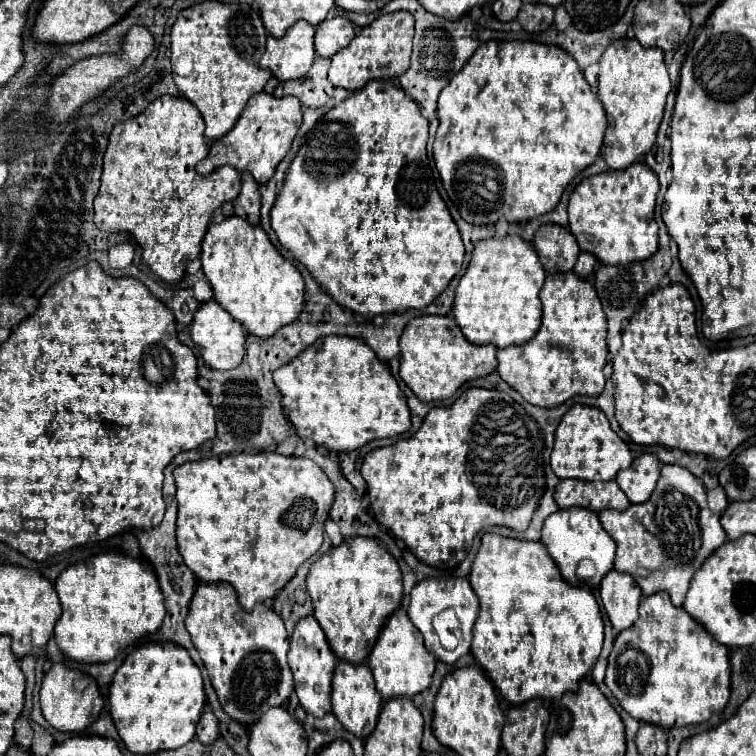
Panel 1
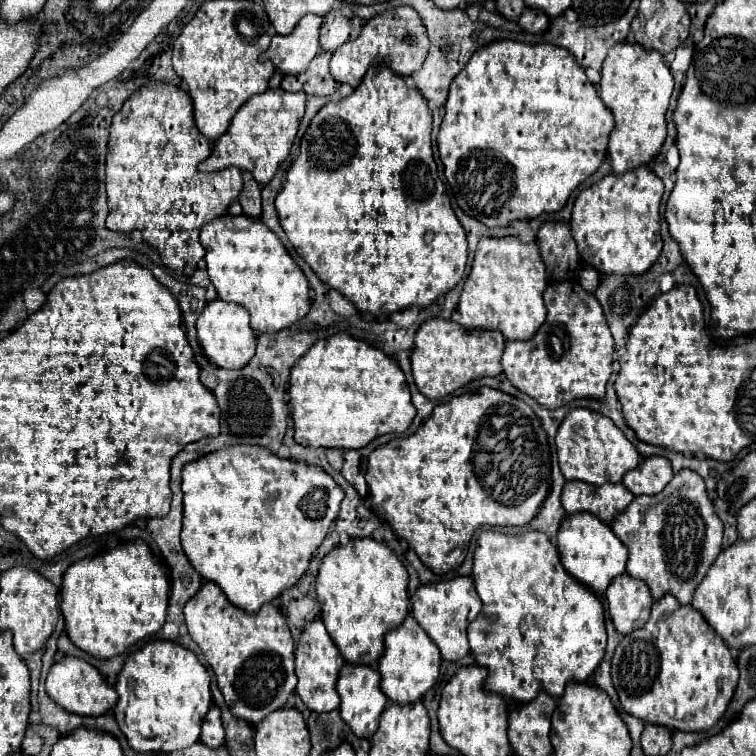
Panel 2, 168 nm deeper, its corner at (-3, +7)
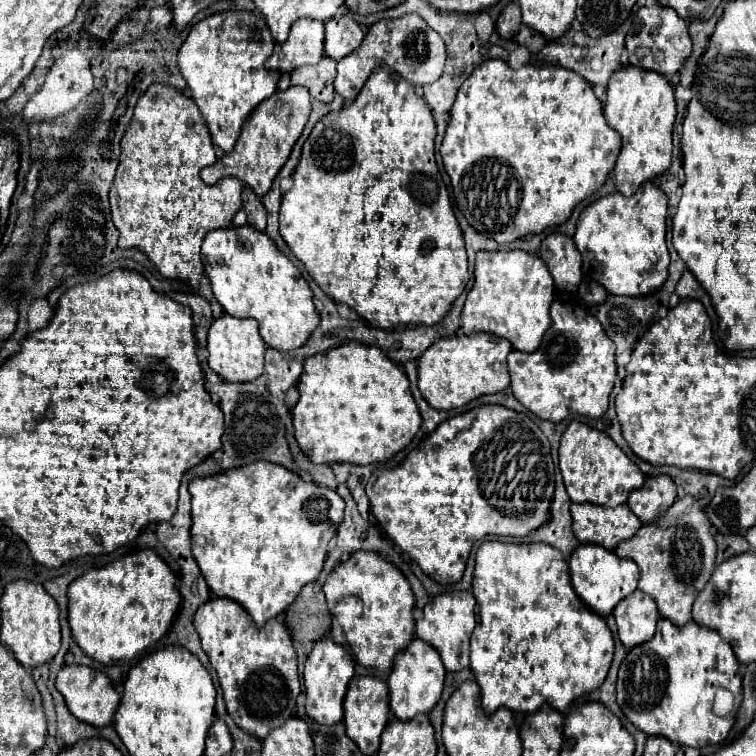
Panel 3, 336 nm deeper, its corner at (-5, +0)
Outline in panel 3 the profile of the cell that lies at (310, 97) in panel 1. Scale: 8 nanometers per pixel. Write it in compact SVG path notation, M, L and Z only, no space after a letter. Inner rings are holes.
M323 57L315 65L299 67L291 73L291 85L303 85L309 89L311 97L321 103L331 103L335 97L333 89L335 79L335 61L331 57Z

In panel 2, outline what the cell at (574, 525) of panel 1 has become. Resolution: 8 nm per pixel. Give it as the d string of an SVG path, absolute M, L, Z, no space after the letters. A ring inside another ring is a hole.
M567 516L567 524L559 528L557 542L563 568L569 576L591 588L595 594L603 594L617 576L625 574L625 564L629 558L627 546L611 532L607 524L595 520L595 516Z

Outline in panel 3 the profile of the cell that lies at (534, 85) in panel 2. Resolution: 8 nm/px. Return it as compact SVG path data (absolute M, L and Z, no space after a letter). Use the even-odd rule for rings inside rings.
M489 59L485 63L481 63L477 67L477 71L473 71L473 75L469 75L469 79L465 79L465 83L461 85L461 91L457 93L457 99L453 103L451 109L451 119L445 131L445 139L441 145L441 157L443 157L443 165L445 171L451 177L451 185L453 185L453 197L457 207L461 209L461 213L465 215L465 219L469 221L469 225L473 229L477 229L479 233L483 233L489 239L495 239L497 243L511 243L519 237L525 237L527 233L541 233L545 227L553 227L553 225L561 225L565 223L575 205L579 201L583 201L587 195L591 195L593 191L597 191L607 175L611 173L615 159L619 155L619 133L615 129L609 127L609 123L603 117L603 105L601 101L595 97L591 83L585 81L581 75L573 73L571 69L565 67L535 67L535 65L523 65L519 69L511 69L505 61L501 59Z

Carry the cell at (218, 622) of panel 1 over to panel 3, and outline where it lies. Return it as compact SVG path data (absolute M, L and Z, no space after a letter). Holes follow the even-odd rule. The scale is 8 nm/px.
M213 597L209 599L209 603L203 603L197 609L193 625L197 627L203 651L207 653L211 667L219 675L219 683L223 689L229 715L245 733L265 739L271 729L279 727L285 719L289 719L295 713L295 699L301 693L301 681L297 673L297 655L291 645L289 631L279 619L269 619L265 627L257 629L249 613L237 601L227 599L227 597Z

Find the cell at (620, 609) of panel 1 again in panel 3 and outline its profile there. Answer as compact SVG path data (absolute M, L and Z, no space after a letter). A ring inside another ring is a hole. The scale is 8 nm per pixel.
M637 589L633 595L621 599L621 603L613 609L613 617L617 621L621 643L631 649L655 635L659 611L655 601Z

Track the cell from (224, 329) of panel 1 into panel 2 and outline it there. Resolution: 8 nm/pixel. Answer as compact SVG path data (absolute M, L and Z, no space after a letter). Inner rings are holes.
M219 298L209 302L201 312L197 320L197 340L209 362L227 370L239 370L247 366L247 362L251 362L251 358L255 356L257 346L257 334L249 326L249 312L239 304L223 302Z

